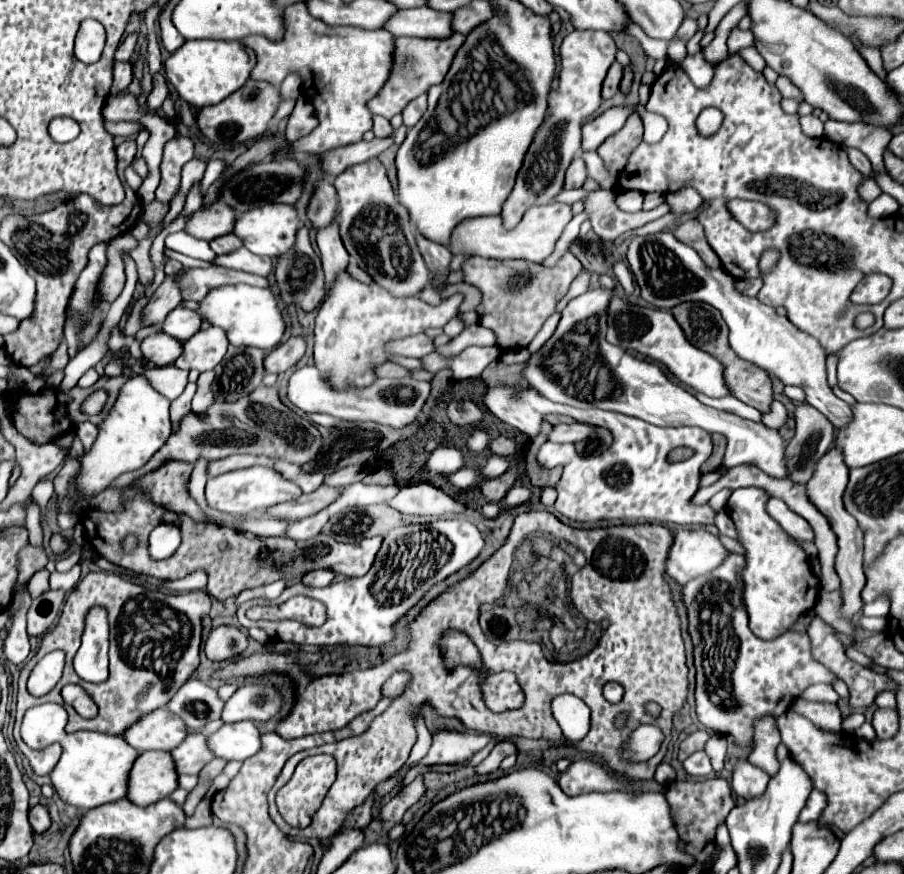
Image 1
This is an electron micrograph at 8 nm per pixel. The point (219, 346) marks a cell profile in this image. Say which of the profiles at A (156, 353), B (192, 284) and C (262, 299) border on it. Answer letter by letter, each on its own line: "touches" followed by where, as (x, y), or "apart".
A: touches (179, 355)
B: apart
C: touches (223, 331)

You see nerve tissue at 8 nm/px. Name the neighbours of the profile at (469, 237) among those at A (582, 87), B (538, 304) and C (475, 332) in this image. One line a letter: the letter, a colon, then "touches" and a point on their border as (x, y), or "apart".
A: touches (522, 215)
B: touches (505, 258)
C: apart

